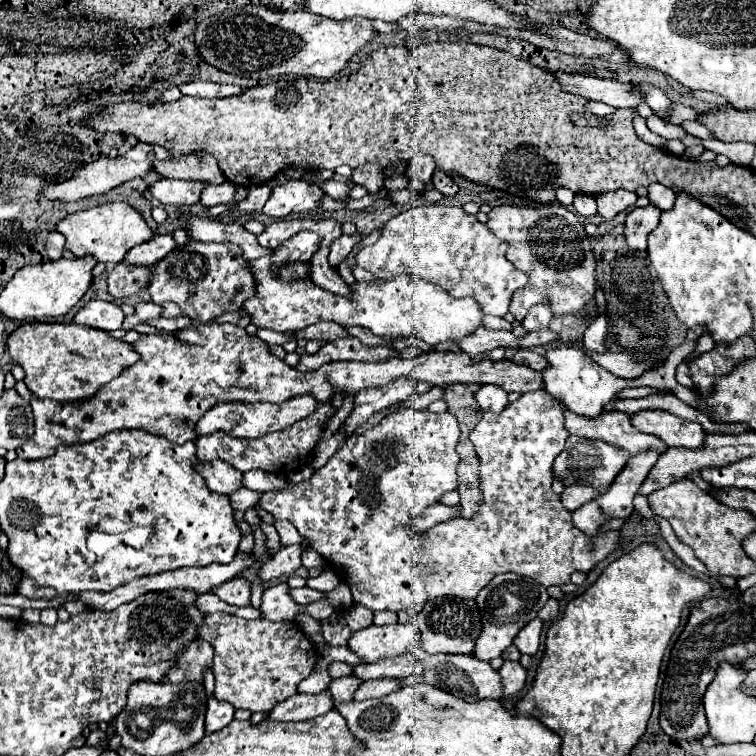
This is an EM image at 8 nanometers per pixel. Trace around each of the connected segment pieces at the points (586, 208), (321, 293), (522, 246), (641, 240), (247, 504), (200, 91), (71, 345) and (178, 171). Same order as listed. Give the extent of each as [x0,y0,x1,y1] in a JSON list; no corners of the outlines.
[[573,196,597,220],[243,230,483,346],[487,204,595,322],[625,206,661,250],[229,488,259,512],[179,82,241,98],[7,322,139,402],[153,150,225,184]]

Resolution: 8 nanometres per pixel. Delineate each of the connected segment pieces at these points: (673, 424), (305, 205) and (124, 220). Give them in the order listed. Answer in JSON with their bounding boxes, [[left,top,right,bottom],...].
[[631,410,705,448],[263,178,323,218],[57,202,155,264]]

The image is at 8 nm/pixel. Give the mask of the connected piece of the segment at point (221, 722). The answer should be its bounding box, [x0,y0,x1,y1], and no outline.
[205,698,235,734]

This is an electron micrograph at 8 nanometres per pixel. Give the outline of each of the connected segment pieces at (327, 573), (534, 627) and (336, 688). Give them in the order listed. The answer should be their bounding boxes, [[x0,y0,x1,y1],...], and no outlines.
[[307,568,339,592],[513,618,543,656],[329,674,361,704]]

